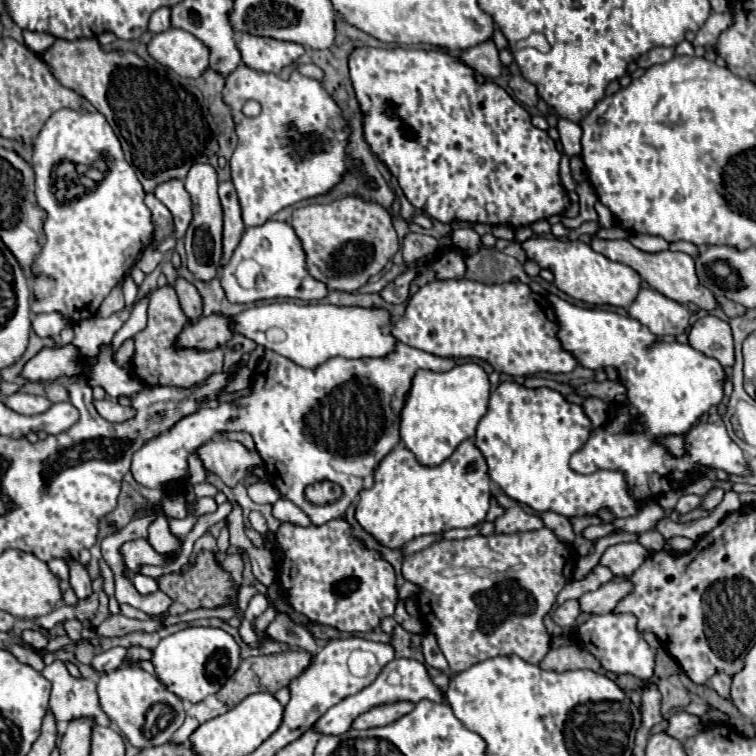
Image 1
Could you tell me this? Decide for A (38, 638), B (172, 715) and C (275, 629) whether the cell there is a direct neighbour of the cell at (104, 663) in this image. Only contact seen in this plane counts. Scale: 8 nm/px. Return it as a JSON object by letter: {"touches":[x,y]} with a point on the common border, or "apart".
{"A":"apart","B":{"touches":[113,669]},"C":"apart"}

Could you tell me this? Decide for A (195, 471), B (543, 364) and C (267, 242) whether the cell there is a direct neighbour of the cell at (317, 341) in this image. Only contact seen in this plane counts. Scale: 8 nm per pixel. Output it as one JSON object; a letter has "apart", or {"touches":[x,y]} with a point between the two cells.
{"A":"apart","B":{"touches":[392,333]},"C":{"touches":[306,302]}}

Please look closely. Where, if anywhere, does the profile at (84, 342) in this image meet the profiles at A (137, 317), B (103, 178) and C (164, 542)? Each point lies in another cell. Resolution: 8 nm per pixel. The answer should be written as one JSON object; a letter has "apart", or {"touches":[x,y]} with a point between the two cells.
{"A":{"touches":[122,324]},"B":{"touches":[84,318]},"C":"apart"}

